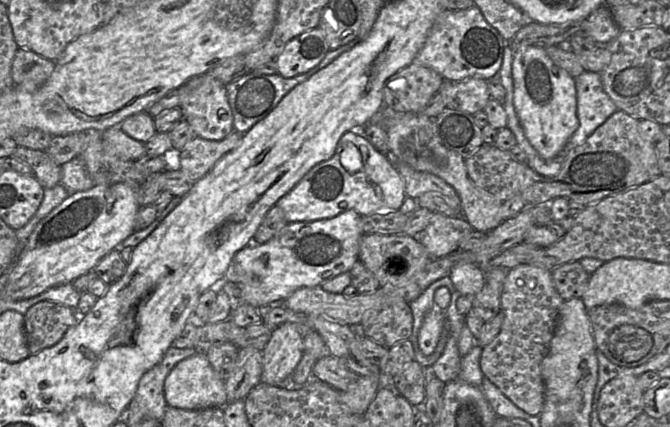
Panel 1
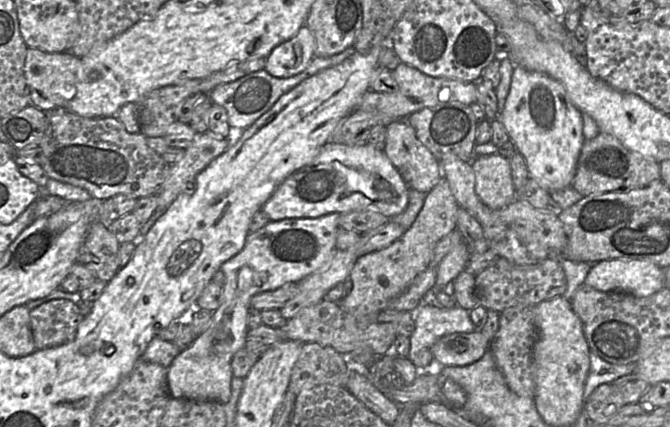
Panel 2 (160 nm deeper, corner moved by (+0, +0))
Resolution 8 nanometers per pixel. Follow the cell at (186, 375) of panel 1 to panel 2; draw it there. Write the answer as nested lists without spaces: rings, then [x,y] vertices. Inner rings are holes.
[[[329,213],[317,218],[289,218],[269,221],[263,228],[249,232],[243,249],[234,257],[225,261],[220,271],[225,276],[222,287],[222,301],[212,314],[209,327],[197,335],[193,343],[182,350],[167,368],[167,387],[169,395],[177,399],[196,401],[216,401],[225,404],[231,397],[231,359],[240,349],[244,348],[248,326],[247,314],[250,310],[250,300],[258,293],[275,290],[285,283],[298,283],[305,276],[321,269],[330,260],[336,250],[336,231],[339,227],[340,213]]]

